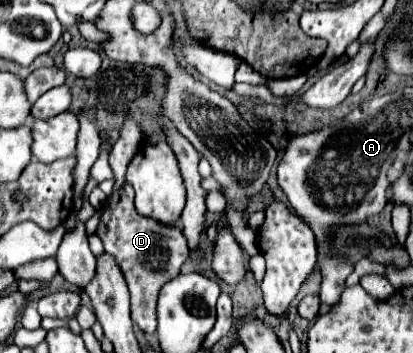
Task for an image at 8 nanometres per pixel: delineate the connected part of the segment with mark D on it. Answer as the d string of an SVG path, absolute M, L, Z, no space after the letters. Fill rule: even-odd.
M124 183L110 197L96 233L100 235L104 249L116 257L116 263L120 263L124 271L124 277L130 289L130 299L132 299L132 321L144 333L154 333L158 291L168 279L180 273L182 263L190 255L190 249L182 231L178 227L160 227L160 223L156 223L154 219L138 215L134 209L134 191L128 183ZM152 265L166 265L166 271L164 267L152 267Z

